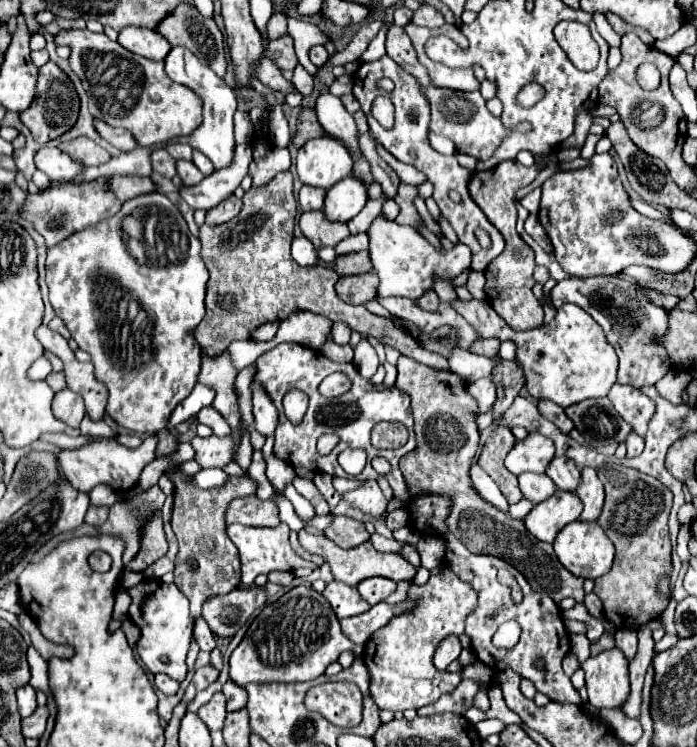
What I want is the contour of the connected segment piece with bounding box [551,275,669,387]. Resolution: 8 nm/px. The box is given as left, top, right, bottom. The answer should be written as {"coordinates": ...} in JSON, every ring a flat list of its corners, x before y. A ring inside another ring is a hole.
{"coordinates":[[601,275,601,277,569,277,559,281,551,291,553,305,559,309,565,303,575,303,585,309,605,331,605,337,611,341,619,355,619,377,617,383,627,383,633,387,655,385,669,371,669,355,661,345,661,337,667,333,669,313,651,303,637,283,629,283,619,275]]}

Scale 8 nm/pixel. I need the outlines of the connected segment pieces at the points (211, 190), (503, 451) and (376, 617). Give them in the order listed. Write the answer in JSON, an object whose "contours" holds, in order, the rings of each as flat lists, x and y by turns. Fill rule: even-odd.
{"contours":[[[239,143,237,149,235,149,233,165,229,169,215,171,213,175,205,177,199,185,183,187,183,191,181,191,183,199,193,209,209,211,209,209,217,207,223,199,233,195,233,191,239,187,241,179,247,175,247,167,249,167,251,159,253,159,251,145,249,143]],[[499,426,485,441,479,457,481,467,493,477,493,481,499,485,501,493,507,497,509,503,517,503,523,499,523,493,519,491,519,485,517,485,517,477,509,473,507,467,503,465,503,459,513,449,513,445,515,445,515,437,511,429]],[[403,601,403,603,379,603,375,607,371,607,369,611,357,615,357,617,351,617,351,619,341,619,341,629,343,633,351,639,351,641,357,641,361,645,367,643,367,639,379,631,381,627,385,627,395,615,401,615,401,613,407,613,411,611,413,607,417,605,417,601]]]}

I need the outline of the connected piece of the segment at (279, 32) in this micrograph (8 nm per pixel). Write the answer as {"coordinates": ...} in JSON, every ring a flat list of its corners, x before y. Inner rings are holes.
{"coordinates":[[273,13,269,23,267,23,269,39,279,39,287,33,287,17,283,13]]}

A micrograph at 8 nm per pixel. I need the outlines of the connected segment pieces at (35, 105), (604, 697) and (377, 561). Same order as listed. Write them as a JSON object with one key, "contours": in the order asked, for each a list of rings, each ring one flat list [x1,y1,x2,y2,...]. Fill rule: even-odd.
{"contours":[[[45,63,39,69,39,77,37,77,37,91,35,91,35,99,29,105,27,111,19,113,21,123,31,131,33,139,37,143,49,143,57,137,61,137,65,131,69,131,75,121,79,117,79,95,71,83,71,79,53,63]],[[613,647,589,657,581,669,587,681,587,703,595,709,617,709,629,695,629,663,621,649]],[[305,529,299,531,299,541,301,545,311,551,311,553,317,553,321,555,329,565,331,565,331,571,333,571,333,577,337,581,345,581,349,585,357,585,359,581,367,579,367,577,387,577,391,581,411,581,417,573,417,567,413,567,409,561,405,561,403,557,399,555,381,555,373,549,371,541,365,541,357,547,351,547,351,549,341,549,339,545,335,545,333,541,329,541,327,537,317,537,317,535,311,535,307,533]]]}

